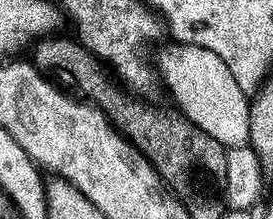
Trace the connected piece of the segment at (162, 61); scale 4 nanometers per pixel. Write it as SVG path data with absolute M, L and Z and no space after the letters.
M169 42L162 47L154 65L171 96L174 98L181 115L204 130L210 138L220 142L225 148L245 147L249 143L250 125L249 101L246 93L238 86L236 78L218 54L195 44Z

